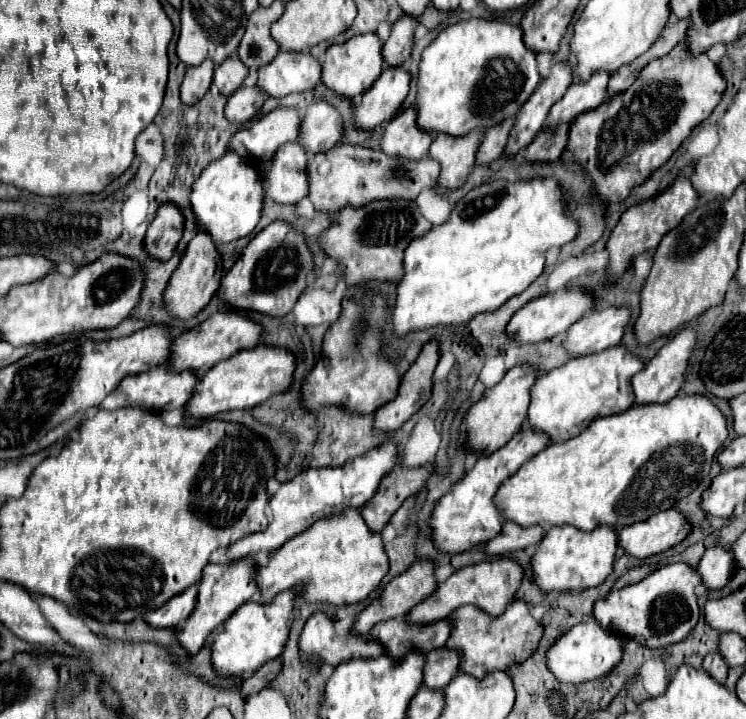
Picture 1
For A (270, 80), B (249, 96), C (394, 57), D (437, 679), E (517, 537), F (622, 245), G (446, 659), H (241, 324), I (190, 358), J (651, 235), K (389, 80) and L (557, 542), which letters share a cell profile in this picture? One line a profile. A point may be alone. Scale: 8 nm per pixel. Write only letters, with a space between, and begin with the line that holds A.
A
B
C
D G
E
F J
H I
K
L

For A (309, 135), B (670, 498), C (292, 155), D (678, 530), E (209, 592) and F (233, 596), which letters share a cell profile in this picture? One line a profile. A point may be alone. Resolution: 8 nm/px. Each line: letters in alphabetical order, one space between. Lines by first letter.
A
B
C
D
E F

